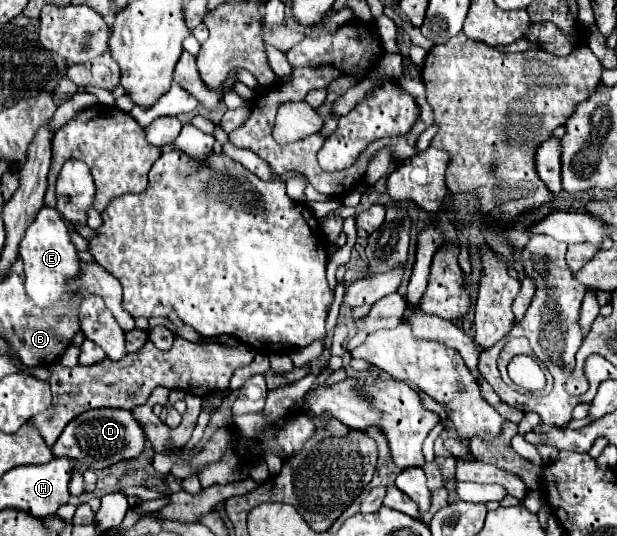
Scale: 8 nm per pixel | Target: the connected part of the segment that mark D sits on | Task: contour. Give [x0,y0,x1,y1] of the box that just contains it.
[52,408,144,470]

